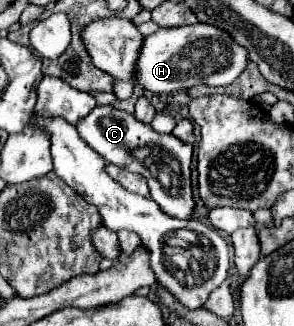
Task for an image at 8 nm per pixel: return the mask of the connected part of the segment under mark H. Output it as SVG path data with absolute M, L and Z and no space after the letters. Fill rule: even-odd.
M198 23L198 25L186 25L178 29L158 29L156 33L152 33L142 41L140 55L134 63L132 79L134 79L134 85L150 93L172 93L172 91L196 87L200 83L218 87L218 85L230 85L238 77L238 73L246 69L246 61L248 61L246 49L242 49L240 45L234 45L234 41L230 41L230 37L222 33L222 29L214 29L214 25Z

